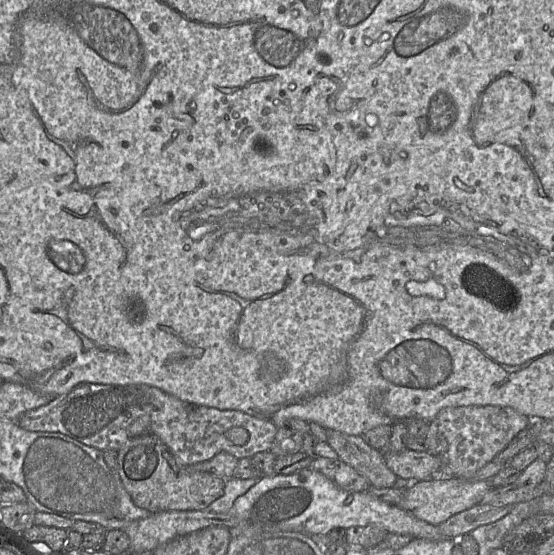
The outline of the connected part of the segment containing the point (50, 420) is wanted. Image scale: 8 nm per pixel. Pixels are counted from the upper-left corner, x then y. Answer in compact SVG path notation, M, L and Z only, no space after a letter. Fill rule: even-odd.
M84 383L67 394L58 396L36 409L23 413L17 424L33 432L61 433L87 446L104 450L119 450L130 439L142 434L156 435L174 455L177 463L190 466L207 461L224 451L236 458L251 458L258 452L271 448L278 427L270 420L255 417L238 410L220 410L182 401L161 389L144 385L114 385Z

